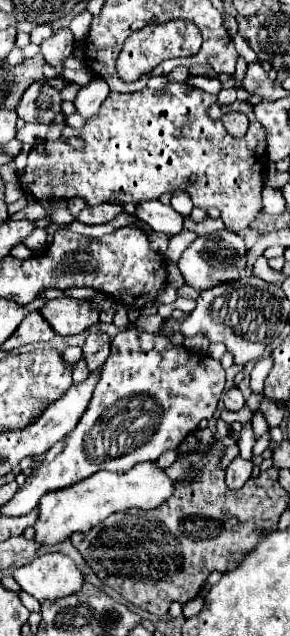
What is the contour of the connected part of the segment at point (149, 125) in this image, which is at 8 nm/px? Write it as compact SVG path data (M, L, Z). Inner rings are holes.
M171 81L169 85L165 85L163 89L143 89L143 91L135 91L135 93L109 93L109 97L105 99L103 107L99 109L99 113L91 119L85 121L83 129L73 129L73 127L65 127L63 133L61 133L61 139L59 141L39 141L33 145L29 157L27 157L27 169L23 173L17 173L17 181L21 185L21 189L27 193L27 195L33 195L33 199L37 201L51 201L51 199L85 199L87 205L97 205L97 203L119 203L119 205L127 205L127 203L143 203L143 201L151 201L151 199L157 199L161 197L163 193L175 193L175 191L185 191L193 205L195 207L201 207L201 209L211 209L211 207L217 207L219 213L221 213L221 221L225 223L227 229L239 233L243 229L249 227L249 223L255 219L255 215L261 211L261 191L263 191L263 173L265 173L265 165L267 165L267 157L265 157L265 145L267 145L267 129L265 125L261 125L255 115L253 115L253 107L247 105L247 103L241 103L241 105L231 105L231 107L221 107L223 113L231 113L231 111L241 111L247 115L249 119L249 129L243 137L233 137L227 133L225 125L221 121L215 121L209 117L209 107L217 101L215 95L209 95L201 89L195 89L191 85L187 85L187 81L183 83L175 83ZM69 137L83 137L85 139L85 149L81 151L75 151L69 147L67 139ZM195 175L195 181L189 183L189 177Z

